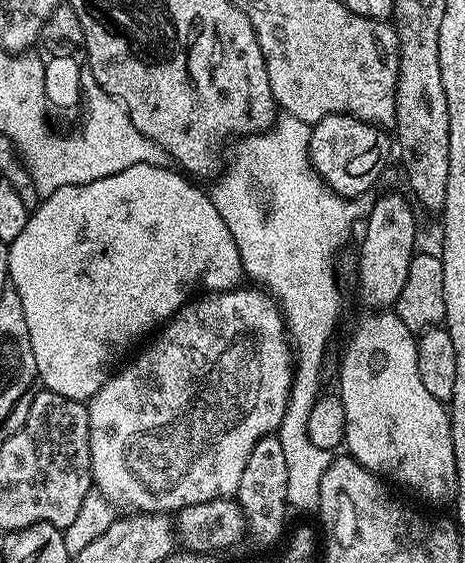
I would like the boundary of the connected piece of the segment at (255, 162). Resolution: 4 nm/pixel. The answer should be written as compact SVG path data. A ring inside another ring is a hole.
M283 113L270 127L268 137L260 133L235 141L234 155L231 158L229 155L228 165L208 193L212 204L216 204L216 212L224 216L224 224L228 224L228 232L232 232L232 240L236 240L236 248L240 248L243 271L249 277L251 274L258 281L255 283L277 302L286 322L295 372L284 420L280 420L276 431L284 460L288 463L286 501L293 509L295 506L298 510L314 512L320 504L320 480L324 480L324 472L328 472L332 454L324 448L316 448L316 444L308 440L308 415L324 390L322 361L326 358L326 349L338 322L338 308L342 304L338 278L334 275L334 257L349 240L354 225L357 222L359 225L364 206L362 210L361 201L340 197L315 173L310 159L311 129L311 123ZM270 141L294 145L294 194L284 214L282 210L262 214L258 202L254 202L254 174L262 174L266 162L270 162Z

